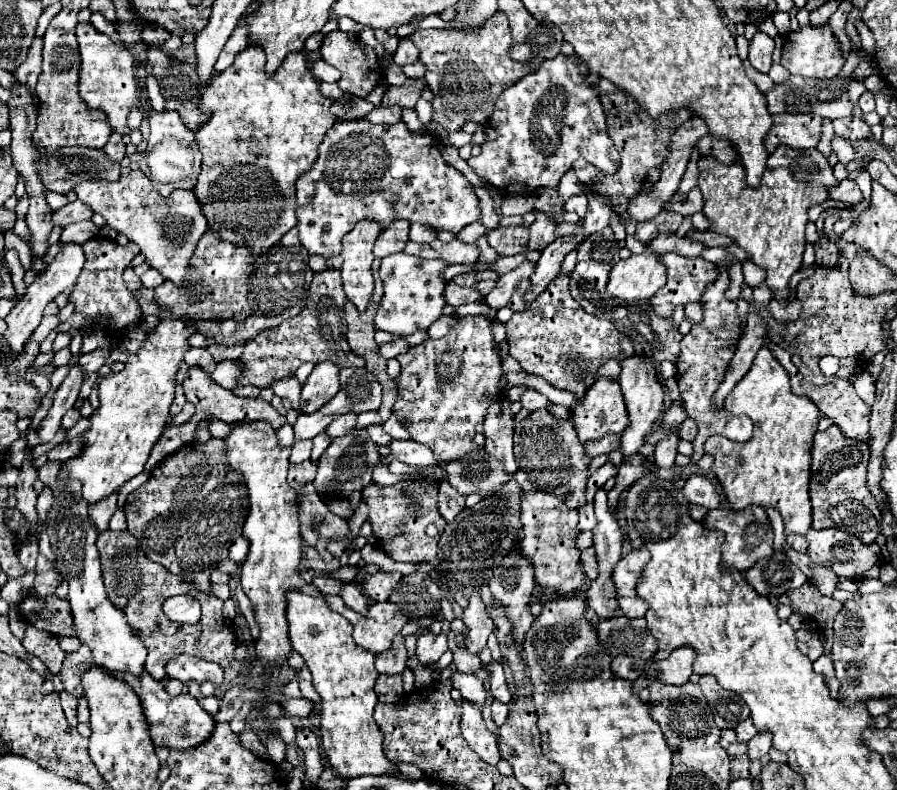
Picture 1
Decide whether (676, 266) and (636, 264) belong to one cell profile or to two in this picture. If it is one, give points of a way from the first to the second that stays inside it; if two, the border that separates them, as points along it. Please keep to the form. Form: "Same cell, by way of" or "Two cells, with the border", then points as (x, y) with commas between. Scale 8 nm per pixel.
Two cells, with the border (649, 300), (666, 283), (666, 267), (659, 261), (658, 256)

